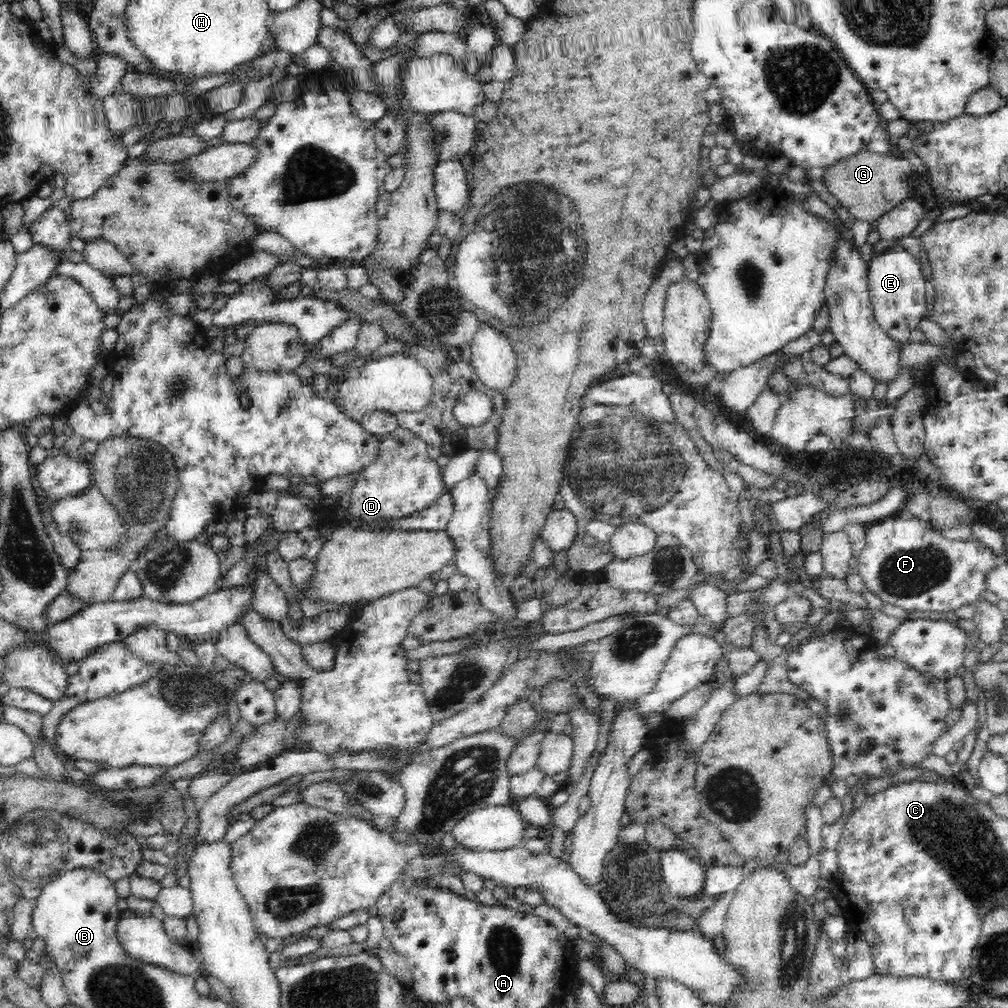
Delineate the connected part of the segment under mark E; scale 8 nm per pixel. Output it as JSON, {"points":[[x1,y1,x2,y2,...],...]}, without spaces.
{"points":[[894,246,873,256,869,262,869,286,873,316,888,337,898,343,909,341,909,335,923,320,926,312,926,281,920,263,902,246]]}

